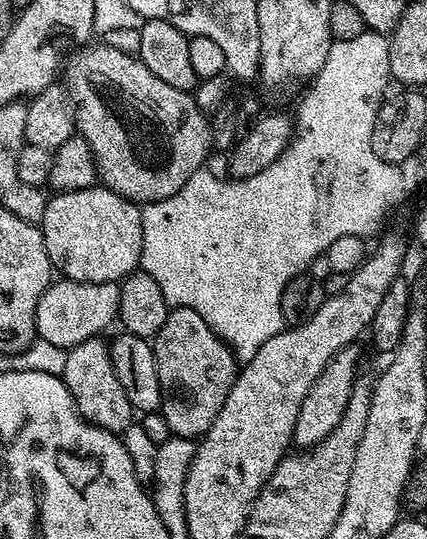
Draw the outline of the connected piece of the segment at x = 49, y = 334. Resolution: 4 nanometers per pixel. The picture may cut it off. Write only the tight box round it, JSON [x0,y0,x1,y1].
[35,278,119,350]

